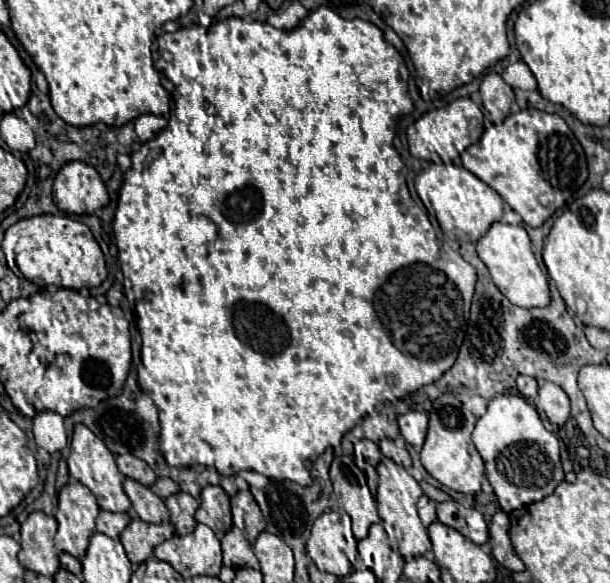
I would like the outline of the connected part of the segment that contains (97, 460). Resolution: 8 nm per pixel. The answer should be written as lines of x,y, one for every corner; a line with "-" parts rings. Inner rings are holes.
85,424
75,426
73,440
71,440
71,454
69,454
67,464
69,464
69,474
81,484
85,484
95,494
101,510
109,510
109,512
129,512
131,510
131,500
127,498
123,490
125,476
119,472
115,464
115,456
103,444
103,440
97,438

